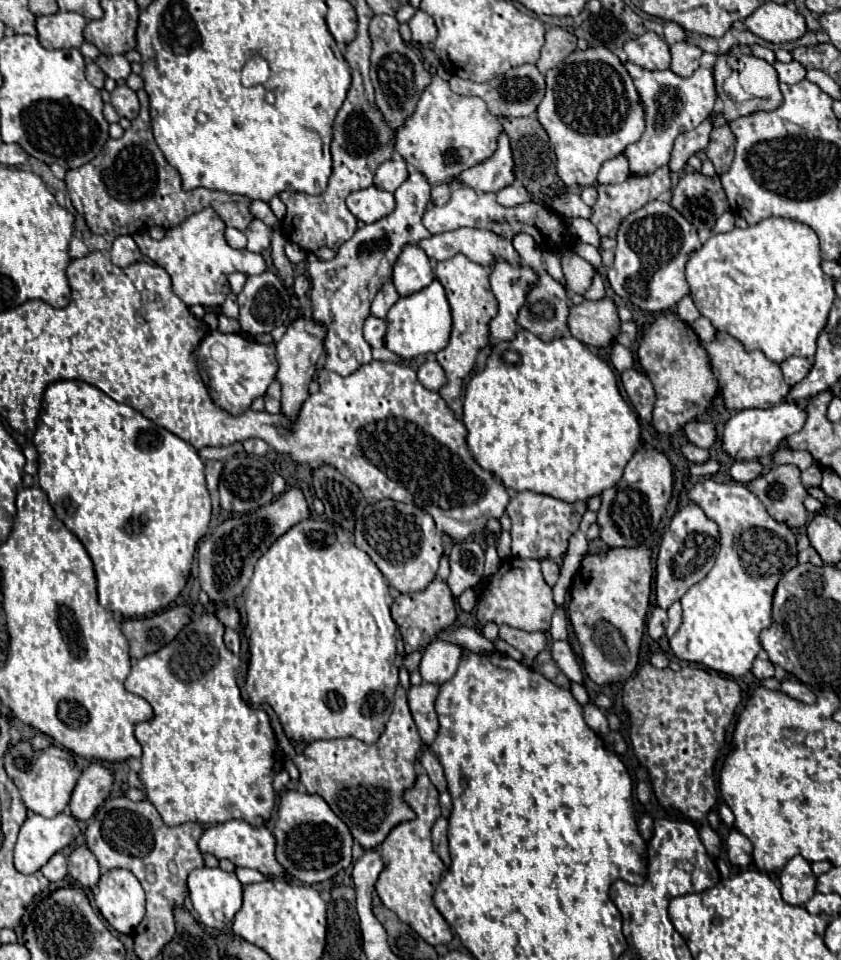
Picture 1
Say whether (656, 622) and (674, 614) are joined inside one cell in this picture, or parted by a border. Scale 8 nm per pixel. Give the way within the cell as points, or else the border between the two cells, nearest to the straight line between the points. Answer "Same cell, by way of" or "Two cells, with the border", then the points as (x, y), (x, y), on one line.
Two cells, with the border (665, 637), (665, 630), (669, 623), (667, 610)

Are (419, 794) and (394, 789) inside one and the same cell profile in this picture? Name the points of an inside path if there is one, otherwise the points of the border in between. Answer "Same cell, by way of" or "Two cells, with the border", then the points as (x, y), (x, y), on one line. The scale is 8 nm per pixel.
Two cells, with the border (379, 850), (394, 827), (416, 818), (416, 812), (404, 801), (403, 796), (404, 791), (411, 789), (416, 784), (419, 771)

